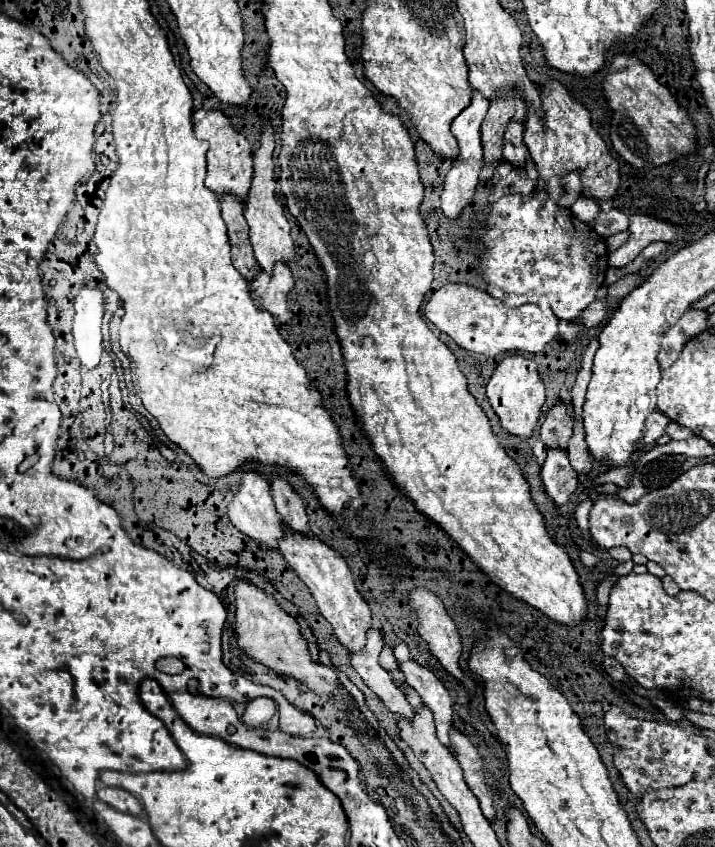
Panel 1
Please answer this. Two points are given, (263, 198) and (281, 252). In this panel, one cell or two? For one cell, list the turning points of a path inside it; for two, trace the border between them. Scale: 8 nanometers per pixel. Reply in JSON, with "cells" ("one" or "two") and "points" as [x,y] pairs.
{"cells":"one","points":[[271,225]]}

